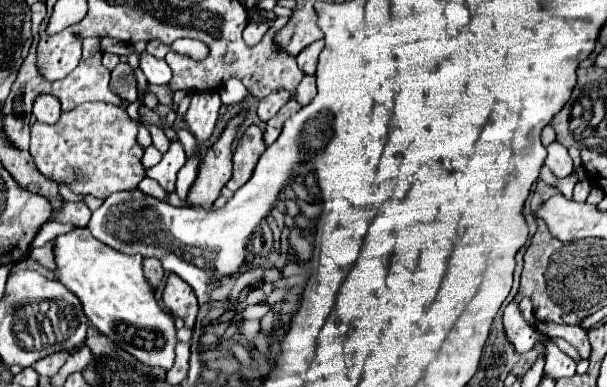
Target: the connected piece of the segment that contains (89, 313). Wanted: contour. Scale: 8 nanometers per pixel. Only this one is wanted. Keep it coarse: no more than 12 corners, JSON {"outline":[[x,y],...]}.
{"outline":[[56,237],[58,281],[100,333],[172,369],[174,317],[142,257]]}

